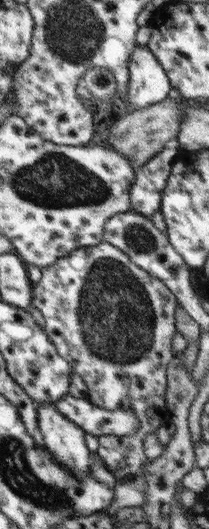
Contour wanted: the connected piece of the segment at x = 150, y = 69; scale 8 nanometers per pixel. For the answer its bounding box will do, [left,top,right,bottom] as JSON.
[125,46,172,111]

